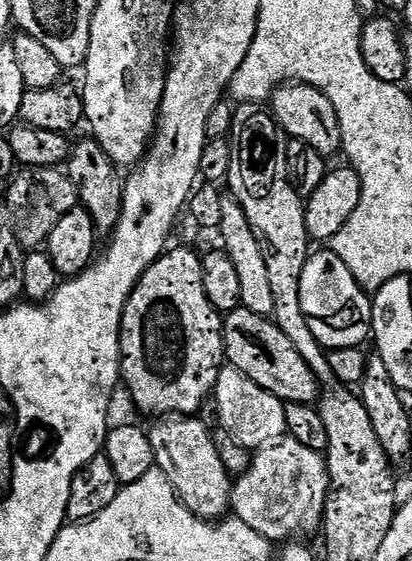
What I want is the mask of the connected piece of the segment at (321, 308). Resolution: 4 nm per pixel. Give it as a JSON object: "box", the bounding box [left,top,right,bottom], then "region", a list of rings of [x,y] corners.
{"box":[300,248,374,351],"region":[[[318,248],[311,253],[304,264],[304,276],[300,276],[300,308],[304,308],[304,316],[308,320],[308,328],[312,328],[312,336],[325,346],[327,351],[340,348],[362,346],[371,337],[374,325],[374,304],[371,295],[363,290],[360,283],[348,272],[348,264],[340,260],[329,248]]]}

